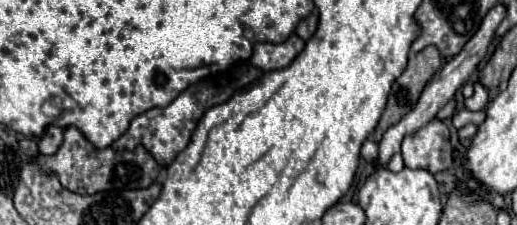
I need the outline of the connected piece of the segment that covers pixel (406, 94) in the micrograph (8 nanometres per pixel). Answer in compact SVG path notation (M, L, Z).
M425 47L423 51L419 51L419 55L411 57L411 61L409 61L407 69L403 71L403 75L393 83L387 107L385 107L385 111L381 115L379 125L373 131L373 141L379 143L385 129L389 125L397 123L405 113L409 113L415 107L425 83L439 69L441 69L441 55L439 55L437 47Z

